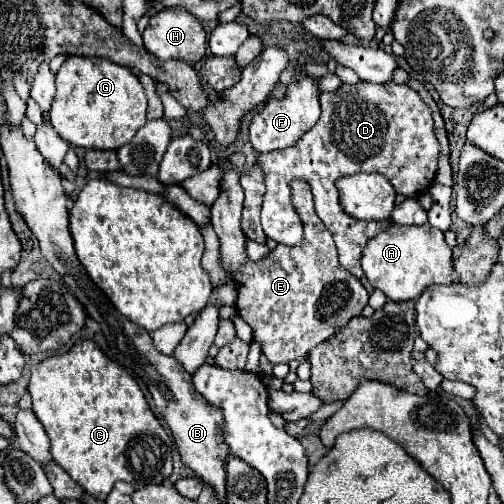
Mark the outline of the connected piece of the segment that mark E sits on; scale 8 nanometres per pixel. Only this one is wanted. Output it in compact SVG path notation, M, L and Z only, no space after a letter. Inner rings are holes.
M295 181L291 187L295 209L303 215L305 223L303 243L295 247L277 245L265 259L249 261L247 267L243 267L245 271L239 271L235 277L239 289L237 313L249 323L255 341L271 363L303 359L315 345L345 327L351 317L361 315L369 301L363 283L341 267L333 237L311 207L311 191L307 191L307 185Z

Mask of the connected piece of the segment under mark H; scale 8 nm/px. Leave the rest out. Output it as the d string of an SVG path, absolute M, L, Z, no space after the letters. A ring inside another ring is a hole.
M183 7L163 9L151 17L147 29L143 31L143 45L149 53L153 53L161 61L183 59L183 61L195 65L197 61L201 61L205 57L205 29Z

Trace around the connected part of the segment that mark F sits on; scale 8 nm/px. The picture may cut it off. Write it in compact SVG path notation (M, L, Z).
M301 53L295 59L295 63L293 63L297 77L287 85L285 97L281 101L265 103L263 109L255 113L255 117L251 121L251 127L249 127L249 139L251 139L251 143L253 143L253 147L257 151L267 153L267 151L289 147L291 143L295 143L303 133L307 133L319 121L319 115L321 115L321 107L319 107L319 97L321 97L319 79L317 77L309 77L309 75L305 75L301 71L303 67L313 65L313 63L317 63L313 57Z

